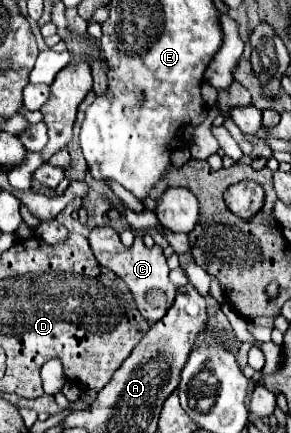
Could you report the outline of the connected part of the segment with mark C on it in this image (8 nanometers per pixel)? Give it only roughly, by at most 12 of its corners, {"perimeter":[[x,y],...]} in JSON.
{"perimeter":[[108,225],[94,227],[90,247],[114,271],[152,323],[170,309],[162,247],[136,235],[122,245]]}

